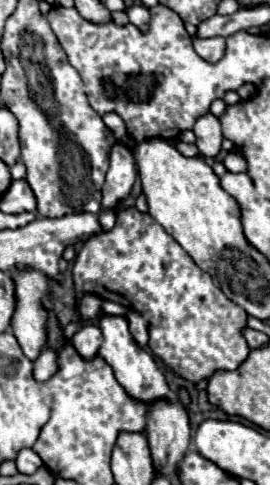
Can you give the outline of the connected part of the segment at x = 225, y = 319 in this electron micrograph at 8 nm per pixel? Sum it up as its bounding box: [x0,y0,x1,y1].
[72,209,250,383]

